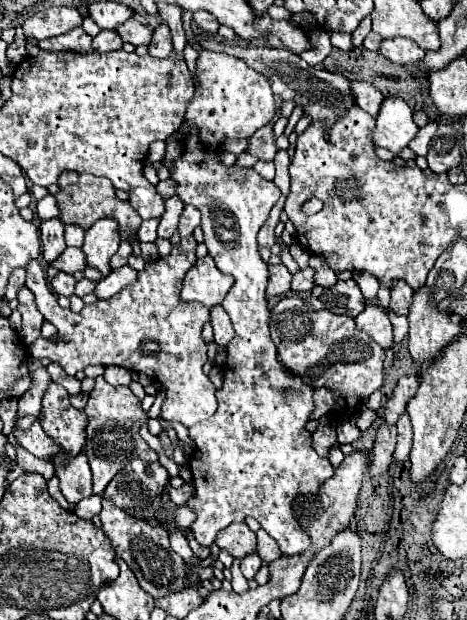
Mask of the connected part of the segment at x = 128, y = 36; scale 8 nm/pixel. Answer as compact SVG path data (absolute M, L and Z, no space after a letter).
M134 18L118 24L114 28L118 32L118 36L122 38L122 42L130 42L134 46L140 46L140 44L150 44L152 40L152 28L150 26L142 26L140 22L136 22Z

